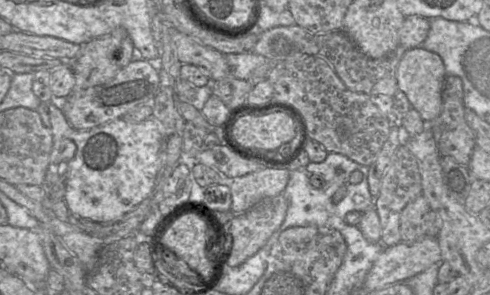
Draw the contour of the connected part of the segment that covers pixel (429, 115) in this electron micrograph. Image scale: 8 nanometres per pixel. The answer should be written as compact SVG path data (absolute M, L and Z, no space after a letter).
M422 47L407 50L398 63L396 69L398 88L407 96L412 107L419 112L426 123L432 123L441 112L442 91L446 76L441 57Z

